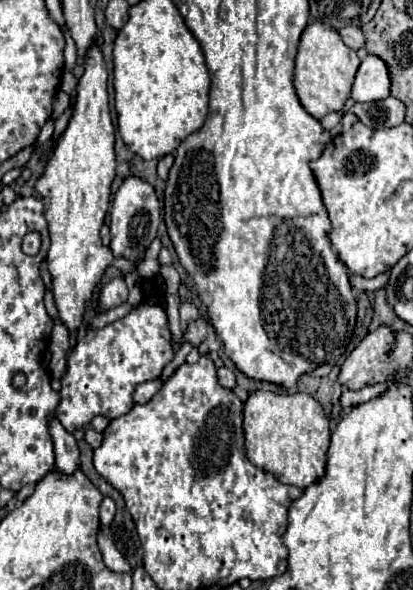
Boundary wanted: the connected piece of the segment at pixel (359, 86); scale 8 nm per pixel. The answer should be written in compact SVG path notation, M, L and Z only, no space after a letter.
M366 55L358 67L356 81L352 85L354 101L380 101L390 95L390 77L386 63L376 55Z

